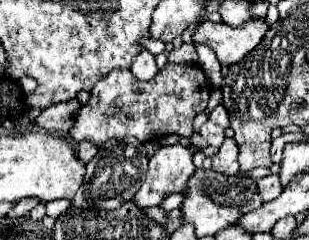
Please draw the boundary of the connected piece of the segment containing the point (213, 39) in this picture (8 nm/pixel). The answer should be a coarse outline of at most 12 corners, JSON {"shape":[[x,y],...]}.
{"shape":[[205,20],[193,44],[207,44],[221,64],[231,66],[261,42],[265,20],[239,28]]}

